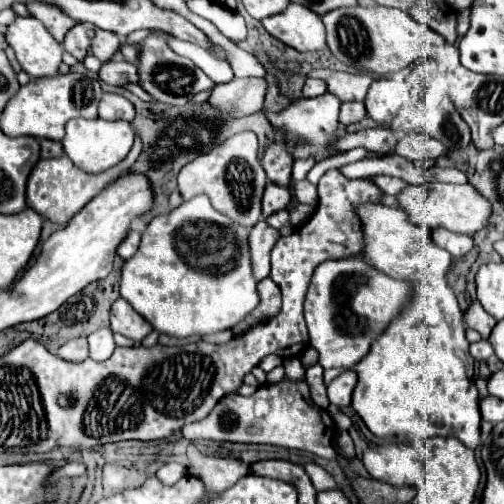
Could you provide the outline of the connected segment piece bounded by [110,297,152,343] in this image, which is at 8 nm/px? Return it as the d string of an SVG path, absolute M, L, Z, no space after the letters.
M122 297L116 299L110 309L110 327L114 333L130 337L134 343L140 343L152 331L152 325L142 315L138 315Z

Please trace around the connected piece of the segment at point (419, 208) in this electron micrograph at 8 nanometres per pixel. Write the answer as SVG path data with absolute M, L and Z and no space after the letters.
M424 183L424 185L410 185L398 195L400 207L408 213L410 221L418 225L426 225L430 231L436 227L446 227L448 231L474 235L480 229L490 225L490 201L480 195L470 183L466 185L450 185L450 183Z

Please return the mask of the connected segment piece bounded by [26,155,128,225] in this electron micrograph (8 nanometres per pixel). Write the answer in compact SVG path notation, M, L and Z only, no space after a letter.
M66 155L56 157L56 159L40 159L28 177L26 201L28 201L28 207L36 209L42 217L46 217L54 223L66 225L92 197L96 197L110 181L114 181L118 175L122 175L126 171L128 171L128 165L124 165L124 167L116 165L112 169L92 175L92 173L86 173L80 167L76 167L70 161L70 157L66 157Z

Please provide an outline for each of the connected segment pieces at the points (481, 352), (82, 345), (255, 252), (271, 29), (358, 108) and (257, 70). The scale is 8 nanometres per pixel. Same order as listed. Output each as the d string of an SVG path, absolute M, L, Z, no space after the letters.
M480 339L478 343L472 343L472 345L470 345L470 353L472 353L474 359L482 361L482 359L488 359L488 357L494 353L494 347L490 345L490 341Z
M78 337L78 339L70 339L66 341L58 351L56 355L64 361L72 361L72 363L80 363L84 359L88 359L88 343L84 337Z
M260 221L250 229L250 249L254 261L254 277L260 281L270 273L270 251L280 239L280 231L270 227L266 221Z
M290 3L284 13L266 17L264 29L296 51L320 51L326 49L326 29L318 15L302 5Z
M360 101L342 103L342 107L340 107L340 123L350 125L350 123L356 123L356 121L362 121L364 117L366 117L364 103L360 103Z
M234 43L224 45L224 49L230 53L228 55L228 63L234 69L236 77L264 77L266 69L260 61L256 61L256 57L240 47L236 47Z

